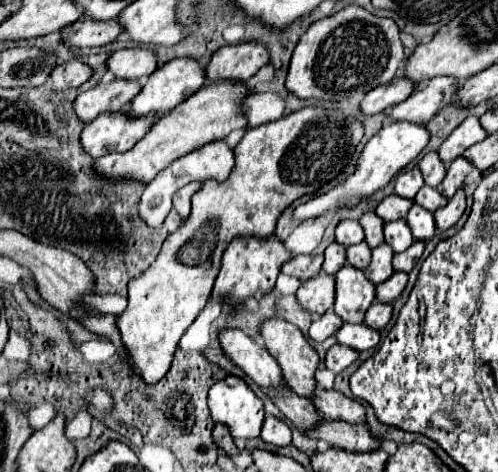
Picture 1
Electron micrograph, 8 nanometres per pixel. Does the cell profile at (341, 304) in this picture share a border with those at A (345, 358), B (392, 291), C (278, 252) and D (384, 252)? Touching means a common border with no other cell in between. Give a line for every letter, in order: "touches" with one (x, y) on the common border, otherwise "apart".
A: apart
B: touches (374, 292)
C: apart
D: touches (367, 279)

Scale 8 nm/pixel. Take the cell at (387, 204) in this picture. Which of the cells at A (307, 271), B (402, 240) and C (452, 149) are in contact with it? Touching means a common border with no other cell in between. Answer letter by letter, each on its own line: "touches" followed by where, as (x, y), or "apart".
A: apart
B: touches (394, 220)
C: apart

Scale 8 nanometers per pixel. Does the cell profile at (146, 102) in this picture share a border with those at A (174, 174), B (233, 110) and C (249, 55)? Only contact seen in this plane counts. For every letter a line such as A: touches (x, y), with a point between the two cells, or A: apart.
A: apart
B: touches (184, 99)
C: touches (205, 72)

